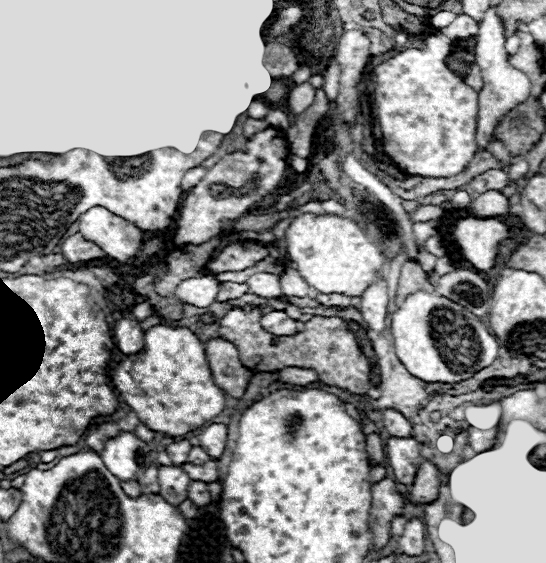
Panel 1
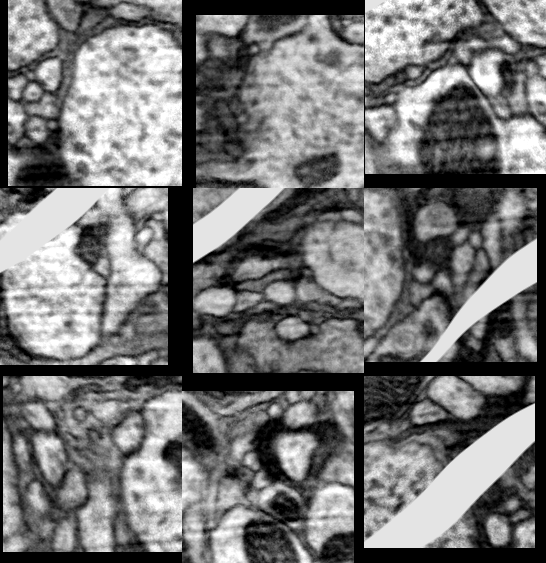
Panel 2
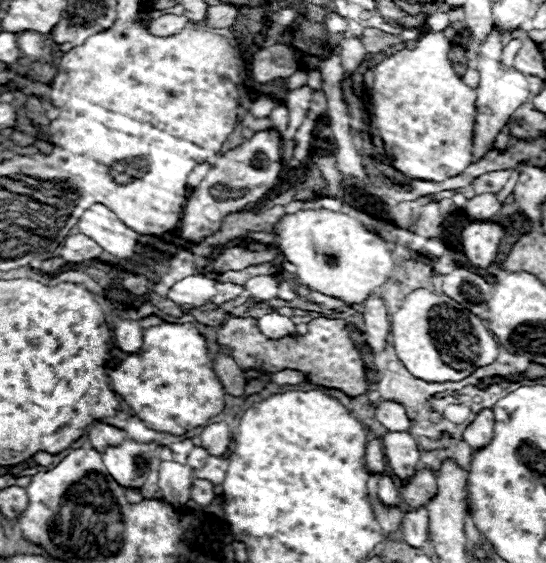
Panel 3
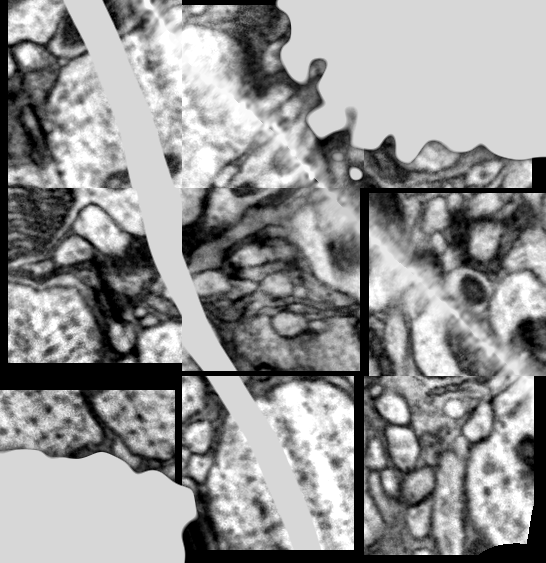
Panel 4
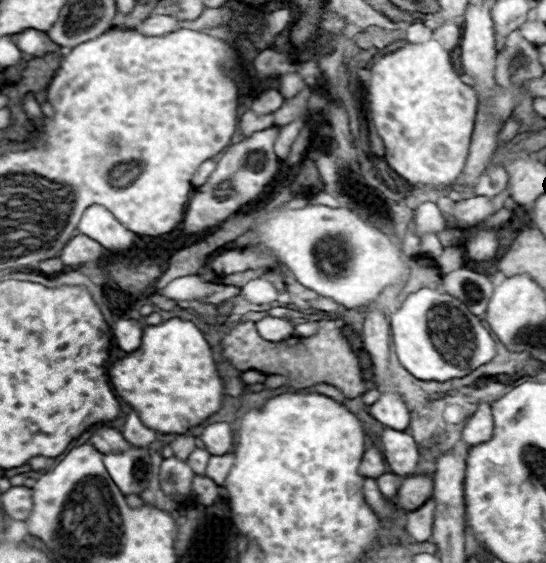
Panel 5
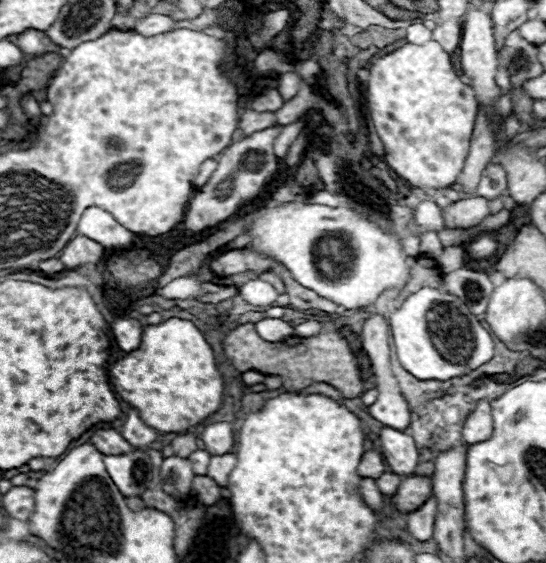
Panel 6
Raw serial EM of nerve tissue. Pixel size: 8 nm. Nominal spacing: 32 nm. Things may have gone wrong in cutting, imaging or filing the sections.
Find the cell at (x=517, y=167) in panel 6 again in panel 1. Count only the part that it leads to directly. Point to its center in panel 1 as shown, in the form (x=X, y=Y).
(x=544, y=192)

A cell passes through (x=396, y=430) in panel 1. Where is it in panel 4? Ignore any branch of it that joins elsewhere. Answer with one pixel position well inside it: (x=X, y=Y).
(x=392, y=405)

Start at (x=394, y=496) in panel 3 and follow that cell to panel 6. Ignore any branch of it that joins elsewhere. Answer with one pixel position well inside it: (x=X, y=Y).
(x=388, y=483)

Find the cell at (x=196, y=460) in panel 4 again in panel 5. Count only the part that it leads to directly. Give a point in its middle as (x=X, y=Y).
(x=218, y=468)

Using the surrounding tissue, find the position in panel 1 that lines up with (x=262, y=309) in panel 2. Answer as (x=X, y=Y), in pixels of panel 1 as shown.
(x=245, y=302)

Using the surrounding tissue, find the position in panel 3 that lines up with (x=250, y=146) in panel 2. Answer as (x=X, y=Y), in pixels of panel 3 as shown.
(x=63, y=143)

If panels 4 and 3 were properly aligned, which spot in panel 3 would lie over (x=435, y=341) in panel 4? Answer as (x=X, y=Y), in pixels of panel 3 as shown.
(x=416, y=334)

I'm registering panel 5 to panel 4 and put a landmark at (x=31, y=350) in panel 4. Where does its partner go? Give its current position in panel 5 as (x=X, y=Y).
(x=42, y=347)

